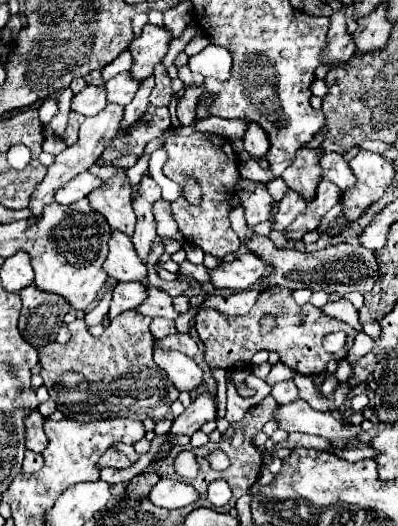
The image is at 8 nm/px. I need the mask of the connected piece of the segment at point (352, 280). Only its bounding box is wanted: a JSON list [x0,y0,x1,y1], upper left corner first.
[245,235,379,293]

